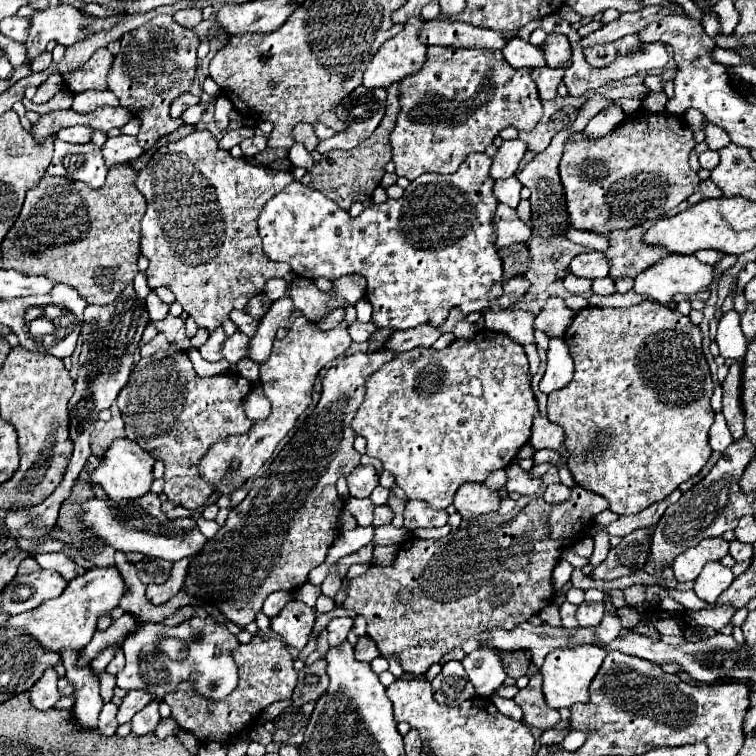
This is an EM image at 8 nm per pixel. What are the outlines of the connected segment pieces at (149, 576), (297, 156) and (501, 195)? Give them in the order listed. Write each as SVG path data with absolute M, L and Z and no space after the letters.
M144 558L142 562L136 564L138 572L140 572L140 580L144 584L158 584L162 580L168 578L170 572L170 562L166 560L158 560L158 558Z
M294 144L294 146L290 148L288 158L290 158L290 162L292 162L296 168L312 168L312 164L314 164L310 152L308 152L302 144Z
M510 176L508 180L498 180L494 184L494 196L500 204L516 208L520 202L520 188L522 188L522 184L518 182L518 178Z

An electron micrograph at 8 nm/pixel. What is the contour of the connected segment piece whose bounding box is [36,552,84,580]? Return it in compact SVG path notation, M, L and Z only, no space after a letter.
M54 552L54 554L38 554L36 560L38 560L40 568L54 570L54 572L58 572L64 580L72 580L72 578L84 574L84 568L78 566L72 558L68 558L68 556L62 554L62 552Z

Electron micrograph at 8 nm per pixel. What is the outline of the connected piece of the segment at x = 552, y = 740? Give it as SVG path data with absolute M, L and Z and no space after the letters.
M564 728L564 730L544 730L542 736L540 736L540 744L542 746L550 746L550 744L556 744L560 742L566 734L568 734L570 728Z

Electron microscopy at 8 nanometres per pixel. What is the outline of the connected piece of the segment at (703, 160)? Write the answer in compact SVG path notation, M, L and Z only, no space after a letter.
M706 150L706 152L700 154L700 166L706 168L706 170L714 170L716 164L718 164L718 160L720 160L718 152L714 152L714 150Z

